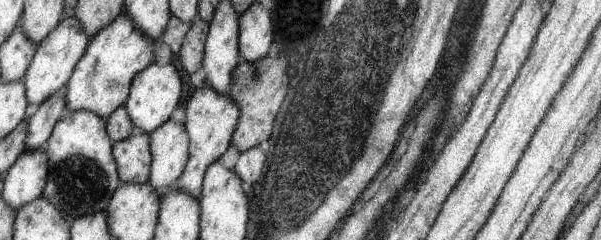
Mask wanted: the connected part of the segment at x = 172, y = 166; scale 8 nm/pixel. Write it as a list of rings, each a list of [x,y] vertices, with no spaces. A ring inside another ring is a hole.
[[[172,118],[150,135],[150,151],[153,153],[153,162],[150,164],[149,184],[156,188],[160,195],[164,195],[177,183],[178,178],[186,168],[190,158],[190,135],[183,124]]]

